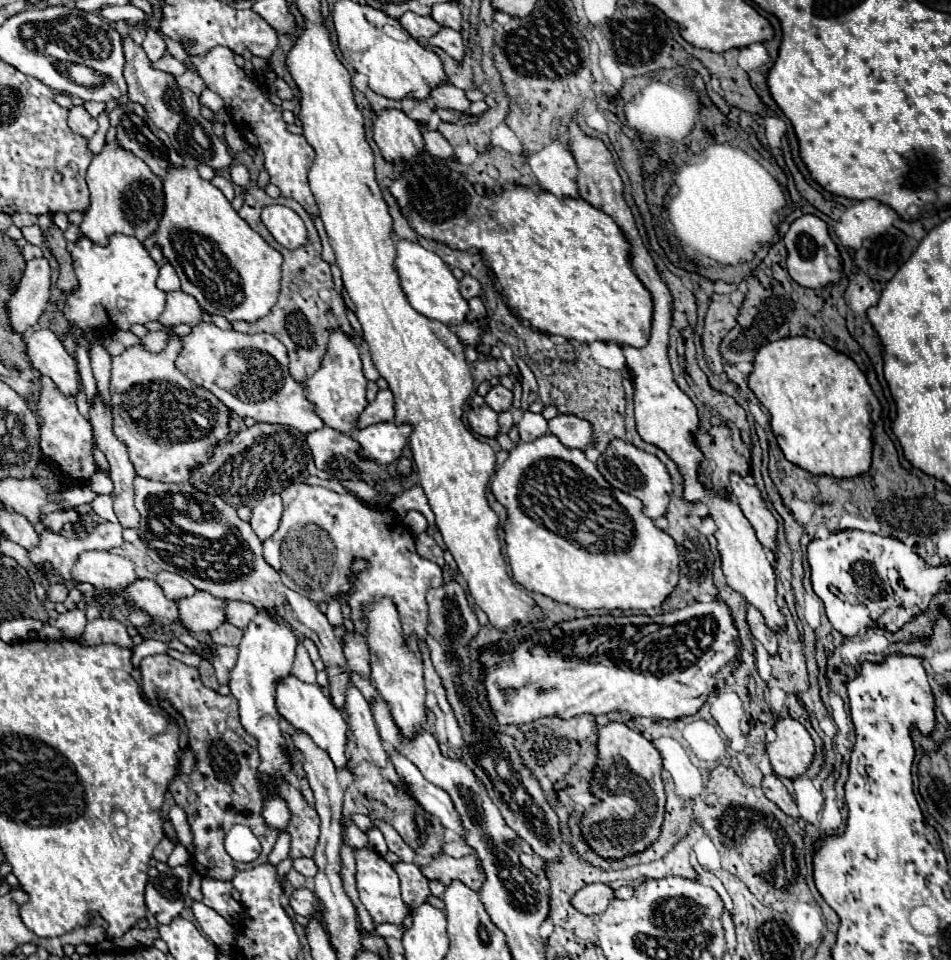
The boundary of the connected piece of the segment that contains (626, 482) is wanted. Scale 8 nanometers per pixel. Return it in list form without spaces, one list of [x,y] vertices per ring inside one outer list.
[[[613,439],[609,443],[607,451],[601,455],[601,461],[597,461],[597,469],[615,489],[641,499],[647,509],[649,519],[657,519],[657,517],[665,515],[671,493],[673,493],[673,483],[671,483],[671,475],[669,475],[667,467],[655,455],[649,455],[621,439]]]

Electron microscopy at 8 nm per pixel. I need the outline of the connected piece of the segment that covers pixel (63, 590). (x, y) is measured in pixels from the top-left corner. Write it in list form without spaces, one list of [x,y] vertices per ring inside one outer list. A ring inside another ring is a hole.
[[[55,583],[55,585],[49,585],[49,587],[47,587],[47,593],[49,593],[49,599],[51,599],[51,601],[63,603],[63,601],[67,599],[67,595],[69,595],[69,589],[67,589],[67,585],[63,585],[63,583]]]

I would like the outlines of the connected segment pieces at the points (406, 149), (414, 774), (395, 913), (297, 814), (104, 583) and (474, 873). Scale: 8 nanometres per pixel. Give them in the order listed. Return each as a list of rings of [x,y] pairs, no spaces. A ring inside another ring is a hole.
[[[385,109],[375,117],[373,139],[387,163],[405,163],[425,151],[419,125],[397,109]]]
[[[399,753],[391,755],[391,763],[393,763],[397,775],[399,775],[405,783],[409,783],[411,795],[419,801],[419,805],[421,805],[427,813],[431,813],[443,827],[455,831],[457,835],[461,835],[461,837],[467,835],[467,831],[465,831],[465,827],[461,825],[461,819],[459,819],[459,815],[457,815],[457,809],[453,807],[453,801],[451,801],[451,797],[449,797],[449,793],[445,793],[443,789],[439,789],[439,787],[435,787],[433,783],[429,783],[429,781],[421,775],[421,771],[417,771],[417,767],[415,767],[409,759],[405,759],[403,755],[399,755]]]
[[[359,849],[355,851],[355,861],[357,861],[357,891],[363,907],[369,911],[375,923],[401,923],[409,909],[401,899],[401,889],[399,889],[399,877],[395,869],[375,851],[369,849]]]
[[[275,781],[277,793],[287,801],[293,817],[287,827],[291,833],[291,857],[311,857],[319,839],[319,819],[315,809],[305,801],[301,791],[291,787],[287,781]]]
[[[87,551],[79,555],[71,575],[81,583],[105,589],[123,589],[137,579],[133,561],[109,551]]]
[[[441,853],[439,857],[433,859],[431,865],[421,867],[421,873],[427,879],[439,879],[445,885],[449,885],[453,879],[461,879],[473,891],[481,891],[481,885],[485,881],[485,871],[481,867],[481,861],[475,855],[453,859]]]

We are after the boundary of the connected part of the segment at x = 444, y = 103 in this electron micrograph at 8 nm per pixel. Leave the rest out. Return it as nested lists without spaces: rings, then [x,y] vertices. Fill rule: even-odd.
[[[451,83],[435,87],[431,101],[437,107],[449,107],[449,109],[455,109],[455,111],[465,111],[465,113],[469,111],[469,105],[471,105],[471,101],[465,97],[465,91],[453,87]]]

